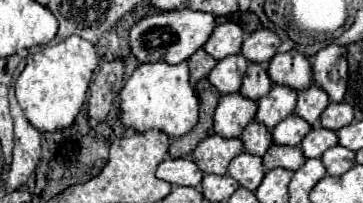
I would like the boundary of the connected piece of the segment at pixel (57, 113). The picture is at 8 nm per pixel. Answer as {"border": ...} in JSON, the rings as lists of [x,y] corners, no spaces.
{"border":[[[68,37],[66,41],[44,47],[32,55],[16,79],[16,99],[28,121],[32,121],[32,125],[36,125],[40,131],[58,131],[70,127],[86,101],[86,91],[96,67],[98,55],[94,45],[80,37]]]}

